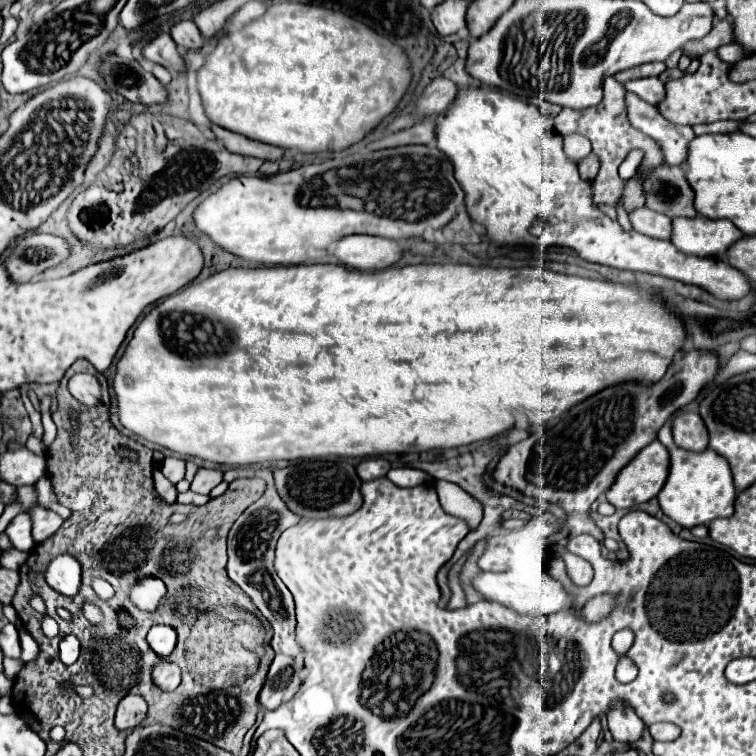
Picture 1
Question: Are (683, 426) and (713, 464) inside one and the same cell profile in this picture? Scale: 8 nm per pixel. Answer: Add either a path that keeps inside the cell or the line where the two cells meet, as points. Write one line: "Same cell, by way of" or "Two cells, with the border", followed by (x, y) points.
Two cells, with the border (672, 420), (673, 440), (679, 448), (683, 448), (683, 450), (698, 453), (703, 452), (703, 450), (709, 449)

